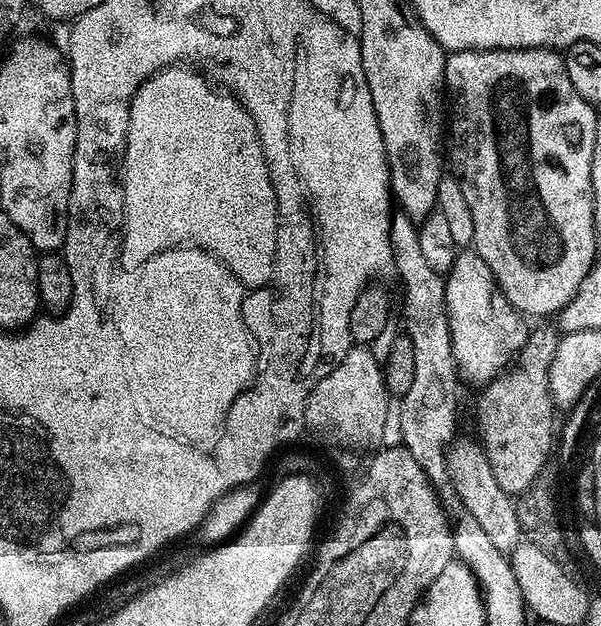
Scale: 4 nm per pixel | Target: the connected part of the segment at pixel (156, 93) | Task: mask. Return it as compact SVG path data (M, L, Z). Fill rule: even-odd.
M185 64L166 66L165 69L151 74L148 80L137 89L132 102L129 103L129 131L123 147L123 161L119 166L119 181L121 183L123 216L128 221L128 234L126 234L124 250L124 258L128 266L136 266L137 262L141 262L141 259L152 253L153 249L157 251L161 248L170 250L173 246L192 244L201 247L208 254L215 255L246 288L265 285L268 287L274 281L278 243L277 197L275 196L273 181L269 175L269 165L263 156L263 144L259 140L259 132L255 128L251 116L243 108L241 101L232 93L214 85L204 73L198 72Z

